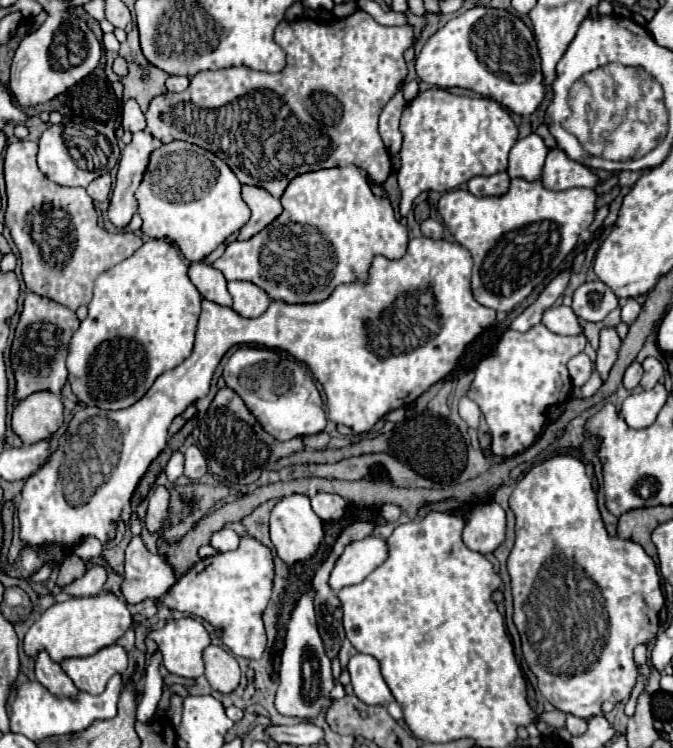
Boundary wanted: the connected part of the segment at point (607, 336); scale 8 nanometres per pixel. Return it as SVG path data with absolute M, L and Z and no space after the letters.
M604 326L600 332L600 346L598 346L598 358L596 358L596 370L600 372L602 380L606 380L612 364L616 362L620 344L622 340L618 336L618 330L614 326Z

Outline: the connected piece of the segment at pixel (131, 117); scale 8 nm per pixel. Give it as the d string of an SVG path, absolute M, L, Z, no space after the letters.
M132 98L124 102L124 108L122 108L122 128L130 130L130 132L138 132L138 130L146 128L144 114L142 114L140 106L136 104L136 100L132 100Z

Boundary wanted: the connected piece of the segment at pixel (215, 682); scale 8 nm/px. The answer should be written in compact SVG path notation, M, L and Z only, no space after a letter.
M210 644L204 650L204 664L206 664L206 678L214 690L228 694L238 686L240 666L236 658L224 648Z

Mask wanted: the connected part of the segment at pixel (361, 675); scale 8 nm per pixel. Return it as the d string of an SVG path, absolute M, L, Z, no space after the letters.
M354 654L348 662L354 694L366 704L388 704L394 700L382 678L380 662L370 654Z

